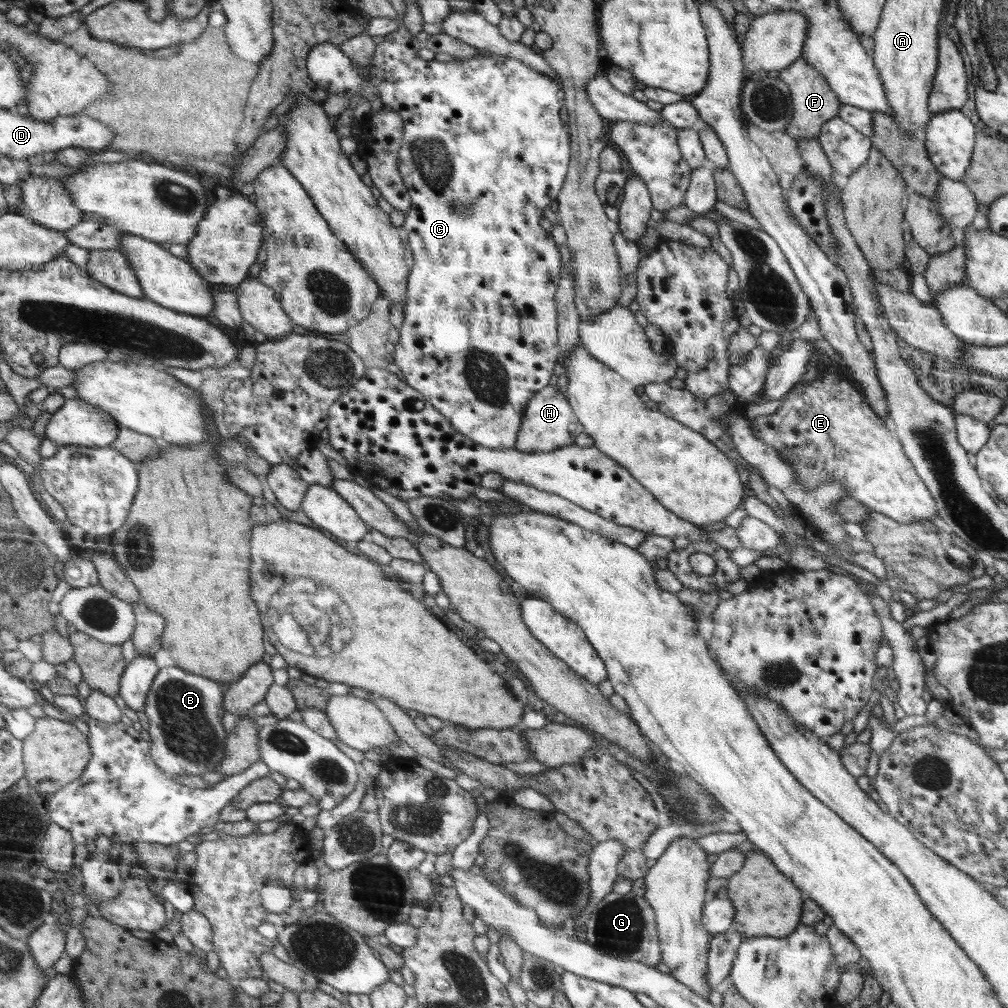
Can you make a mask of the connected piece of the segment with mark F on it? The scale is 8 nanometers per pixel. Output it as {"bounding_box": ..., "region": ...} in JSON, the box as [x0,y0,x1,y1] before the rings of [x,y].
{"bounding_box":[779,57,842,141],"region":[[[802,57],[789,65],[789,68],[782,69],[779,77],[788,85],[793,99],[791,119],[784,128],[786,134],[794,141],[819,139],[823,125],[841,110],[842,102],[837,94],[829,87],[827,80]]]}

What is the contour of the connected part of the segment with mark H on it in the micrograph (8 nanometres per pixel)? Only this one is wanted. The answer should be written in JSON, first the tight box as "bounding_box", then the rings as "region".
{"bounding_box":[514,385,582,453],"region":[[[550,385],[536,392],[528,401],[517,434],[517,444],[514,447],[527,453],[550,452],[561,449],[564,445],[575,444],[574,440],[578,438],[578,434],[582,434],[582,424],[567,394],[558,387]]]}

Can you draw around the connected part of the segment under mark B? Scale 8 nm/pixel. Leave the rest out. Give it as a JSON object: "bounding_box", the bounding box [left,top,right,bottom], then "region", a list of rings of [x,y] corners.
{"bounding_box":[146,666,229,779],"region":[[[172,666],[161,670],[148,698],[146,715],[153,758],[158,767],[174,779],[186,775],[216,772],[226,759],[229,732],[224,726],[228,687],[206,676]]]}

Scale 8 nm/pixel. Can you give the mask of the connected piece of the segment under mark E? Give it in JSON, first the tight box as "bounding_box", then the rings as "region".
{"bounding_box":[749,366,938,522],"region":[[[822,366],[822,372],[811,382],[798,381],[783,397],[783,404],[776,412],[755,417],[749,422],[749,426],[756,439],[773,446],[777,454],[782,455],[792,468],[798,469],[797,482],[808,490],[814,490],[829,480],[837,480],[850,497],[898,522],[925,521],[938,515],[933,495],[917,475],[916,467],[910,462],[891,427],[870,410],[870,406],[856,392],[856,388],[850,386],[850,382],[842,380],[838,372],[832,372],[832,366]]]}

